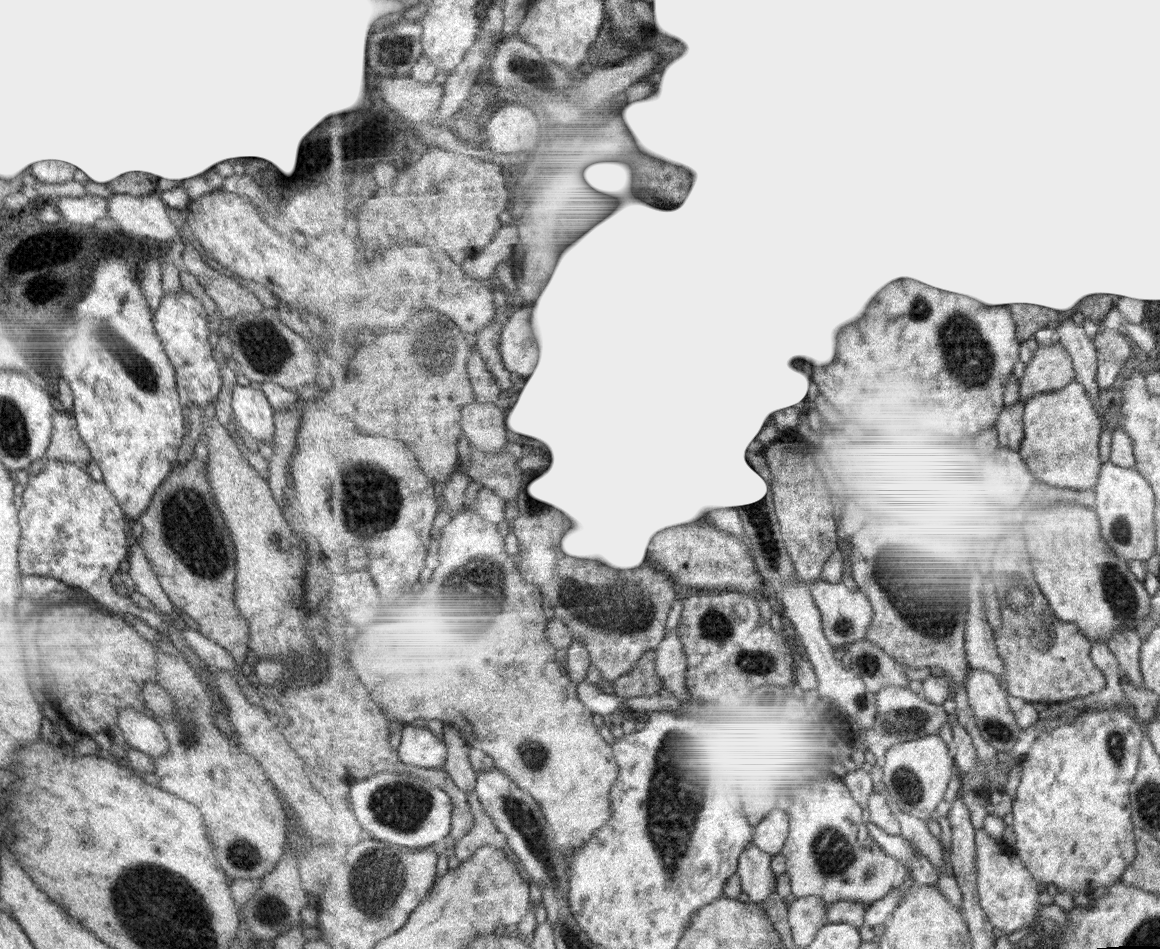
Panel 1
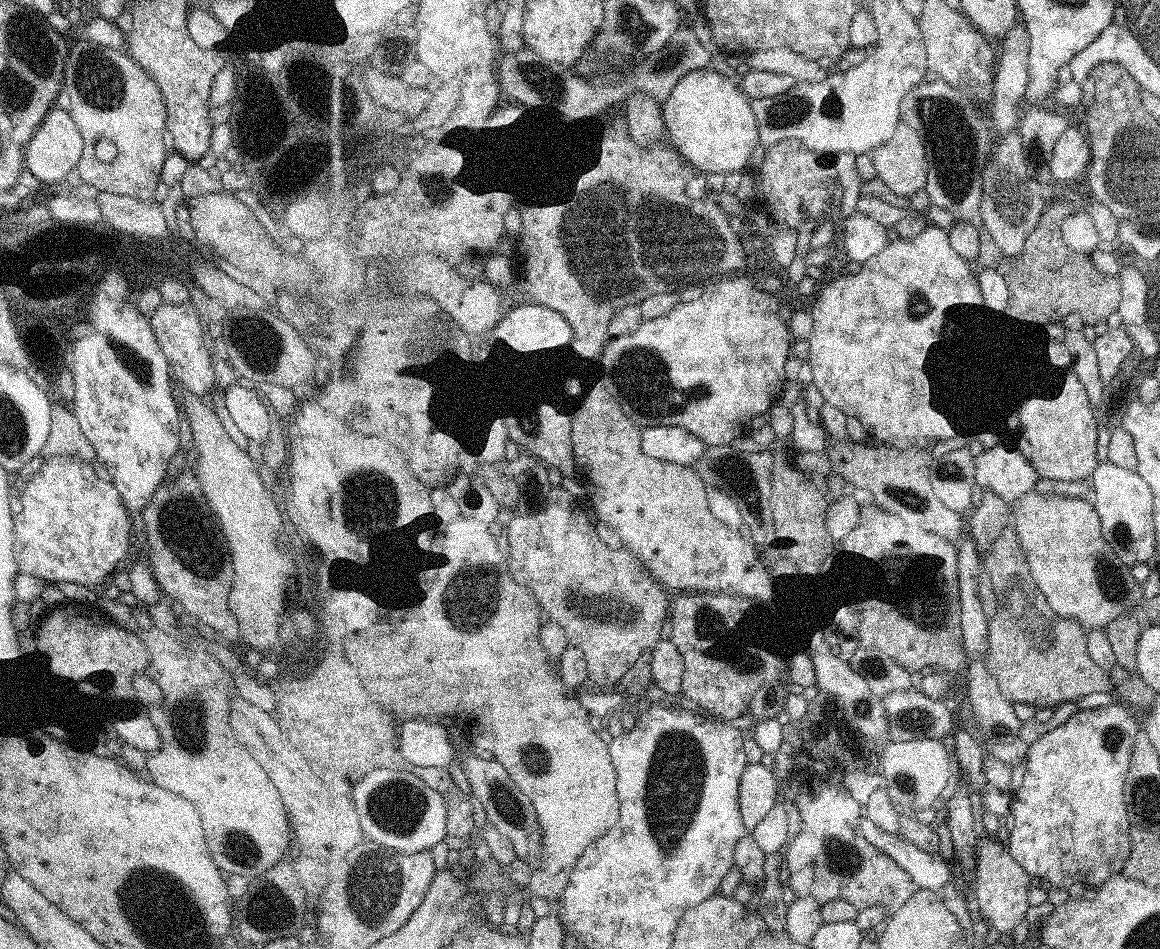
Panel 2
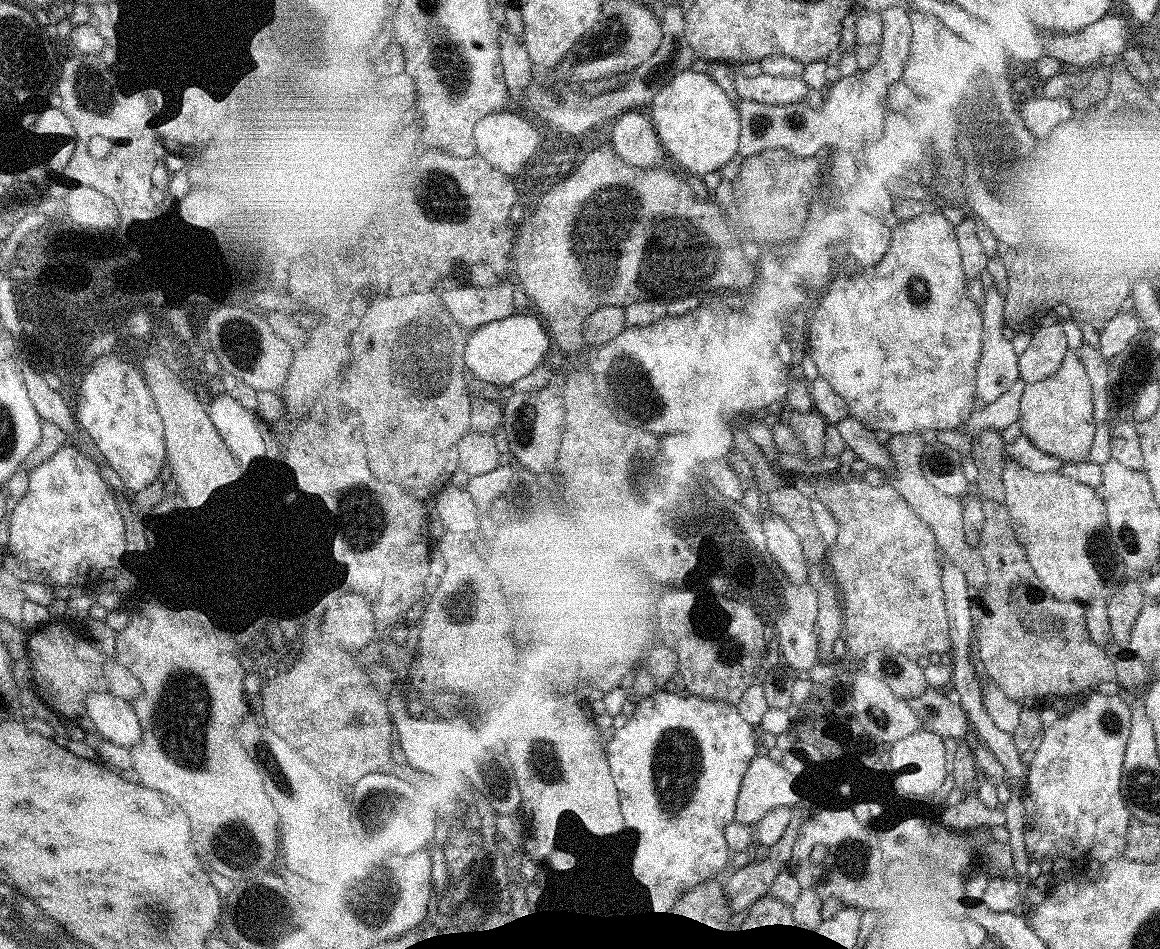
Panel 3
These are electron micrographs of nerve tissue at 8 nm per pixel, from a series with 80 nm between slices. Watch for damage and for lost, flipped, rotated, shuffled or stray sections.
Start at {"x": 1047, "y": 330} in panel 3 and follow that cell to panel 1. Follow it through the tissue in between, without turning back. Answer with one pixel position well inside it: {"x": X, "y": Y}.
{"x": 1053, "y": 369}

